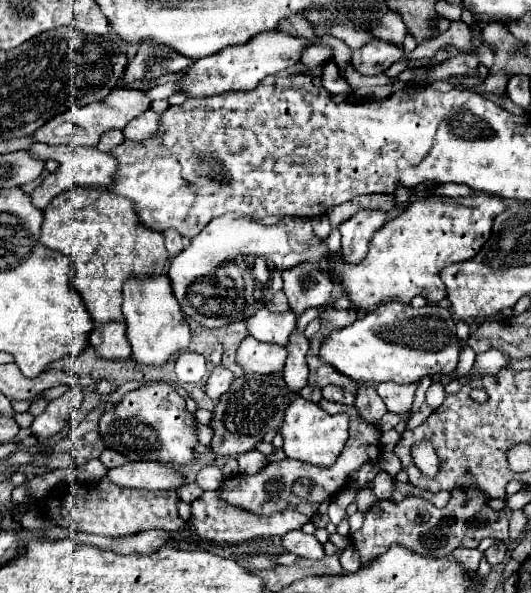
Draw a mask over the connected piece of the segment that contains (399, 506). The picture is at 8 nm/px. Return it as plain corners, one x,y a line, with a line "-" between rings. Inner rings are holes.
459,489
453,491
451,501
443,509
437,509
435,505
419,497
405,497
401,503
387,505
383,505
383,501
377,501
365,513
365,523
359,531
353,533
351,541
361,555
361,565
365,567
373,559
383,555
393,543
425,557
449,557
459,547
477,547
483,537
505,541
509,537
507,515
503,511
491,511
487,507
487,497
477,489
-
469,493
475,497
469,497

